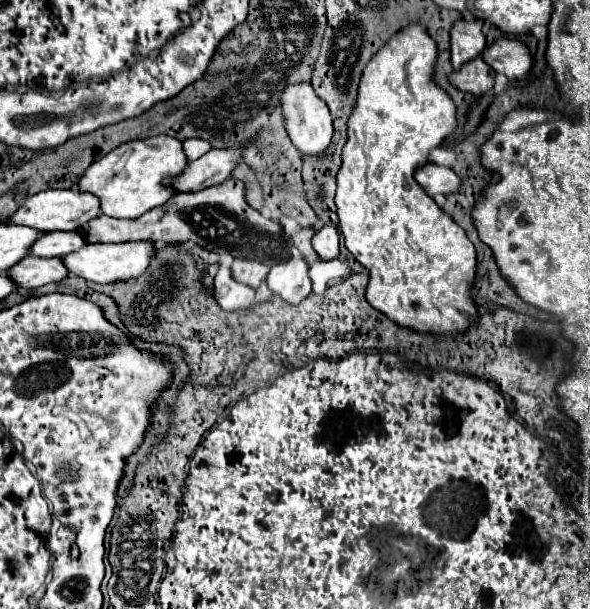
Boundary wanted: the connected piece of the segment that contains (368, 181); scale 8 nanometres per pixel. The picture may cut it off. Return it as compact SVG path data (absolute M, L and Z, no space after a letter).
M410 20L402 30L396 32L396 36L392 36L386 44L382 44L382 48L370 58L370 62L362 70L362 82L358 86L358 96L356 96L354 108L350 112L350 120L346 122L348 140L342 148L342 166L340 166L338 176L336 176L336 186L338 186L336 188L336 208L338 208L340 232L344 234L346 248L352 252L352 256L362 266L366 266L370 270L370 284L368 284L368 290L366 290L368 302L400 326L408 326L408 328L414 328L418 332L430 332L430 334L454 334L454 332L466 330L470 326L470 322L476 318L474 316L476 306L474 306L472 294L470 294L470 286L474 282L474 272L476 272L476 252L474 252L474 246L468 240L466 232L446 212L442 212L436 206L436 202L430 196L426 196L426 192L422 192L422 186L418 186L418 182L414 180L414 172L428 162L428 152L442 146L444 140L450 134L454 134L454 130L458 126L458 112L456 112L456 104L454 104L452 96L444 88L440 88L440 84L436 84L436 80L434 80L436 64L438 64L436 40L432 40L432 36L426 32L426 26L418 20Z

